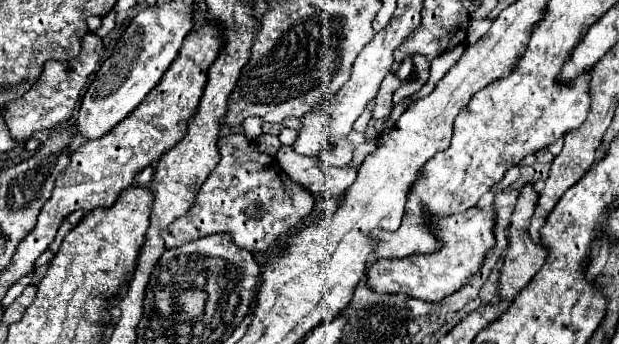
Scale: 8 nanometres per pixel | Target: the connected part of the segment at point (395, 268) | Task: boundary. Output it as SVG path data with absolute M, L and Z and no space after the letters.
M473 206L463 214L451 214L445 218L431 216L425 210L425 224L433 232L441 248L433 254L413 254L407 258L375 260L367 268L367 284L369 288L373 288L373 292L407 294L411 298L419 298L425 302L439 302L445 296L457 292L467 282L467 278L481 268L487 250L495 246L495 210L491 206Z

